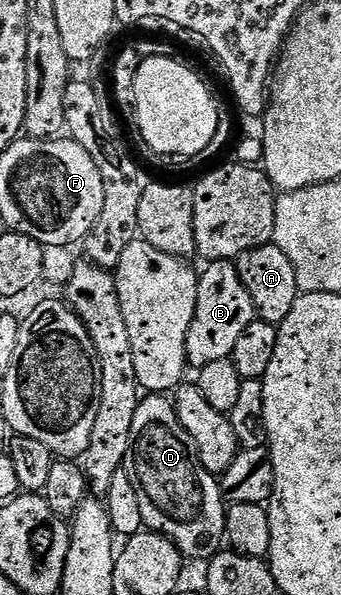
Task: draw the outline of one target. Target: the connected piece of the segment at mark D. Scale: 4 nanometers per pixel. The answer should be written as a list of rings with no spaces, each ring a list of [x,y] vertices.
[[[154,393],[142,397],[135,412],[131,466],[139,487],[139,508],[143,508],[146,531],[167,536],[186,559],[208,560],[226,545],[227,499],[221,492],[220,481],[203,468],[195,440],[183,428],[168,397]]]

